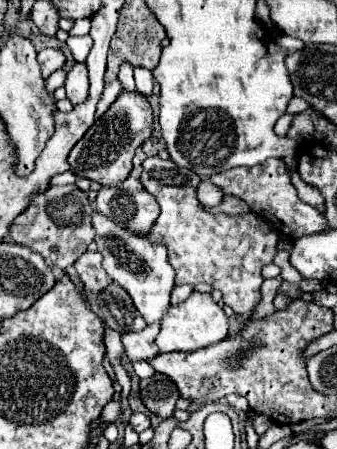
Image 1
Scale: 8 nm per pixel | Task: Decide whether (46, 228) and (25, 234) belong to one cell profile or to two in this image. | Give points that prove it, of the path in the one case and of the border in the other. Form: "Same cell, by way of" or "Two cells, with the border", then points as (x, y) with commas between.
Same cell, by way of (35, 230)

